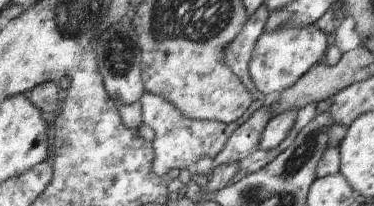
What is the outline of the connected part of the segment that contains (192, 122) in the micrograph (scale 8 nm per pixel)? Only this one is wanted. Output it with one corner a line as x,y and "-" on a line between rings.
147,91
141,95
139,103
142,105
143,124
149,125
155,131
154,139
151,141
154,153
152,168
155,175
162,178
173,169
192,169
202,155
208,156
209,161
212,162
223,151
223,146
233,131
239,127
239,122
226,124
217,120
187,119
177,111
177,107
167,103
161,96

